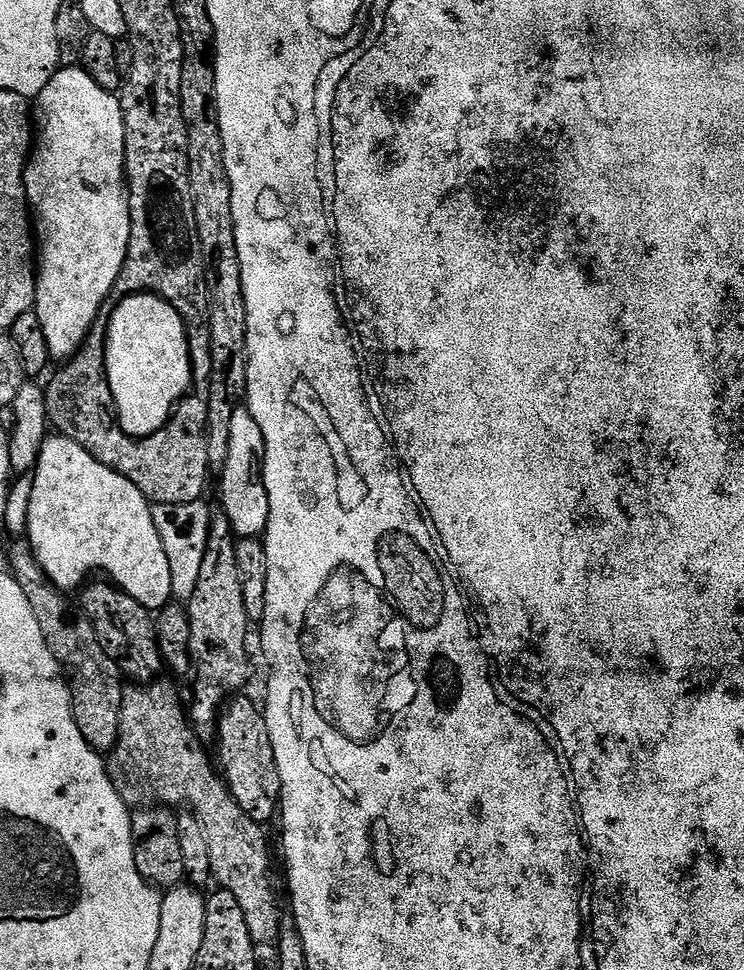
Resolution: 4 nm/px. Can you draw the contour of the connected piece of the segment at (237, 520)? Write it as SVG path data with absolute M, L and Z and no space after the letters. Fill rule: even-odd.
M241 406L234 410L234 418L230 422L230 451L226 453L226 462L220 476L220 504L219 507L226 514L233 533L237 537L263 537L268 529L270 518L270 498L266 494L266 482L264 481L264 459L266 458L266 438L262 438L262 429L258 422L254 422L254 414L250 414L247 406Z

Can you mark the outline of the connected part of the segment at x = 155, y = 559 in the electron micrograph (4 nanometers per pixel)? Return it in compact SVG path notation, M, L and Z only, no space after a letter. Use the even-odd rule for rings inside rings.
M59 434L49 435L41 446L31 478L26 540L54 587L68 594L71 588L79 589L91 572L105 572L111 583L144 608L168 607L173 599L170 563L155 528L153 505L138 486Z

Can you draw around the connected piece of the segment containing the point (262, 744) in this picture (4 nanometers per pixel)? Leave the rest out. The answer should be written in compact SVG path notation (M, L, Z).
M244 694L237 695L221 711L214 751L220 755L218 768L222 779L234 802L238 802L242 814L261 826L268 826L272 819L275 821L280 810L282 778L278 774L278 762L274 758L274 746L270 742L270 730L266 726L264 713L257 705L255 708Z

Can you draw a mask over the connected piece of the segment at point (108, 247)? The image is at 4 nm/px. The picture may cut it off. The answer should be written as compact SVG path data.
M64 66L57 71L53 76L51 82L40 91L39 96L35 97L34 108L38 113L38 147L31 153L28 165L24 168L24 189L28 195L28 206L30 209L30 215L34 221L34 240L38 245L38 267L36 269L36 302L34 305L34 311L38 314L38 322L42 322L42 330L46 334L46 344L52 355L52 360L58 362L67 361L69 358L76 355L76 352L82 345L84 345L84 339L87 338L89 330L92 329L92 325L97 323L98 317L96 316L100 312L100 307L104 304L104 299L107 301L112 294L112 287L114 282L118 278L118 274L122 270L124 265L124 259L128 257L128 243L130 242L130 230L132 229L132 219L130 218L130 202L128 201L128 186L126 183L126 169L124 167L124 112L120 108L120 101L113 93L107 92L102 86L98 86L98 82L94 82L94 78L90 78L90 74L84 71L80 66Z

